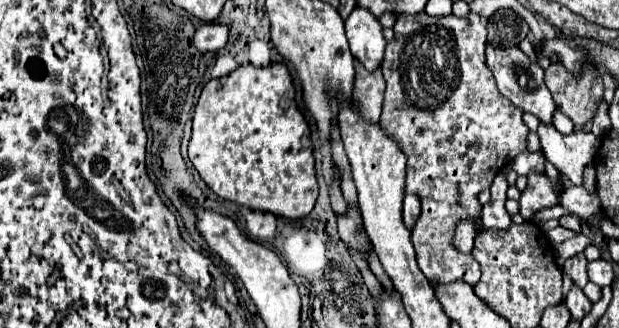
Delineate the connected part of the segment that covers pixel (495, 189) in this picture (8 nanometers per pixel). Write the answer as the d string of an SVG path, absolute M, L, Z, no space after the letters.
M501 171L493 185L491 185L491 203L483 205L481 219L483 219L483 229L509 229L513 225L507 209L505 209L505 193L507 193L507 175Z

